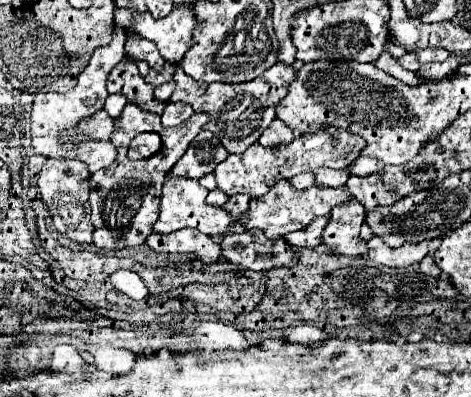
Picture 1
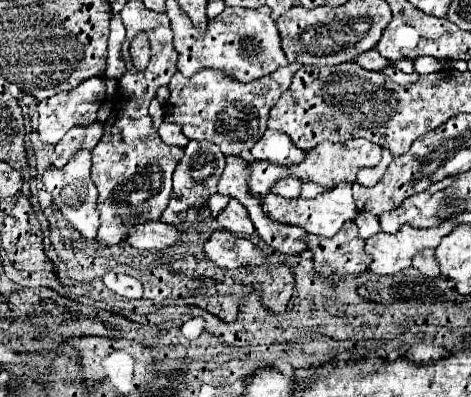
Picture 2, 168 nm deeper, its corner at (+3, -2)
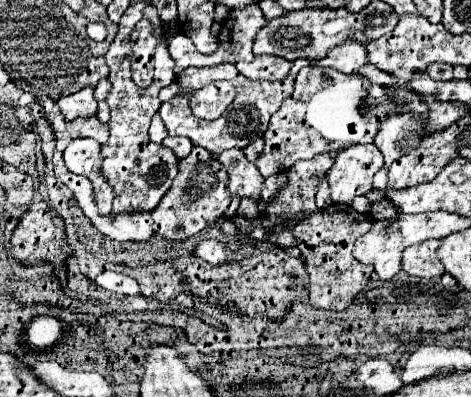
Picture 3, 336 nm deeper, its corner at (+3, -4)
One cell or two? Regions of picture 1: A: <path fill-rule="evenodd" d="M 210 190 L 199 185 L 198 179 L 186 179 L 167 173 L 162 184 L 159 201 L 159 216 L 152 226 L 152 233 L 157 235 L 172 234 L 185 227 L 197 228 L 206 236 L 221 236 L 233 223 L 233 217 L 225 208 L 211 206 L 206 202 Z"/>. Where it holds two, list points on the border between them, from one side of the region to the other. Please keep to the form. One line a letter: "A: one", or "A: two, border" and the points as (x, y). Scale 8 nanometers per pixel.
A: one

